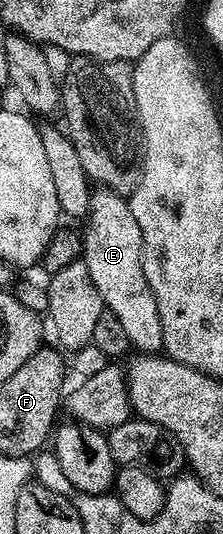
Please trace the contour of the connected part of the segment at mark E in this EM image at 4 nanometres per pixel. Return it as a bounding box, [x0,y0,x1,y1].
[81,188,163,352]

